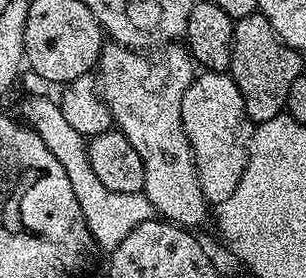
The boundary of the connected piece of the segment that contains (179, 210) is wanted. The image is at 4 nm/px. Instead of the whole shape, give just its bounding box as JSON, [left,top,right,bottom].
[96,44,208,228]

